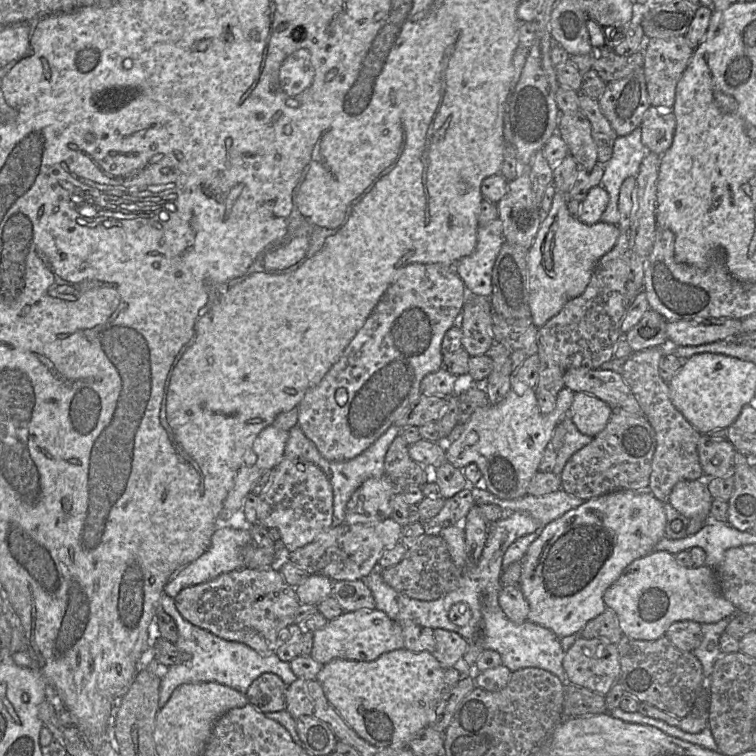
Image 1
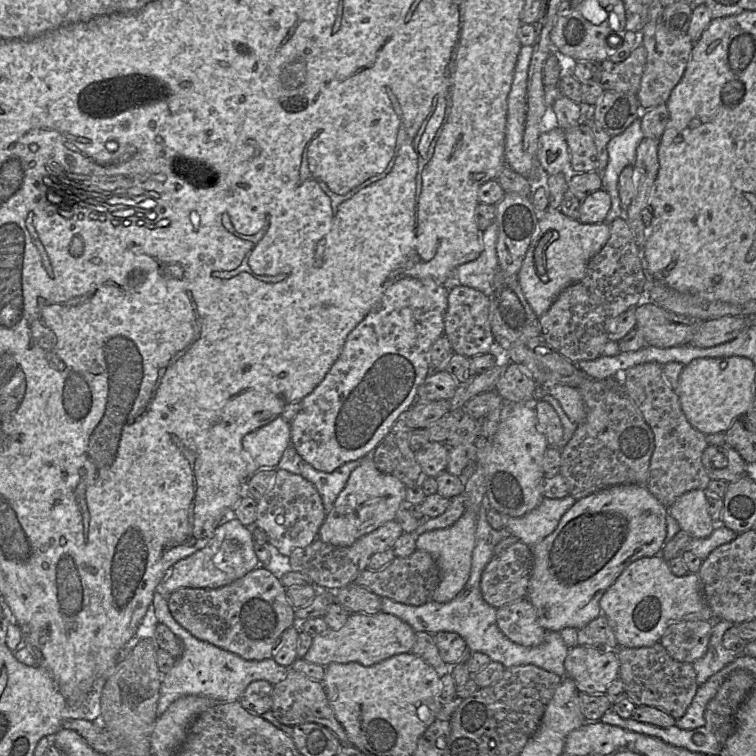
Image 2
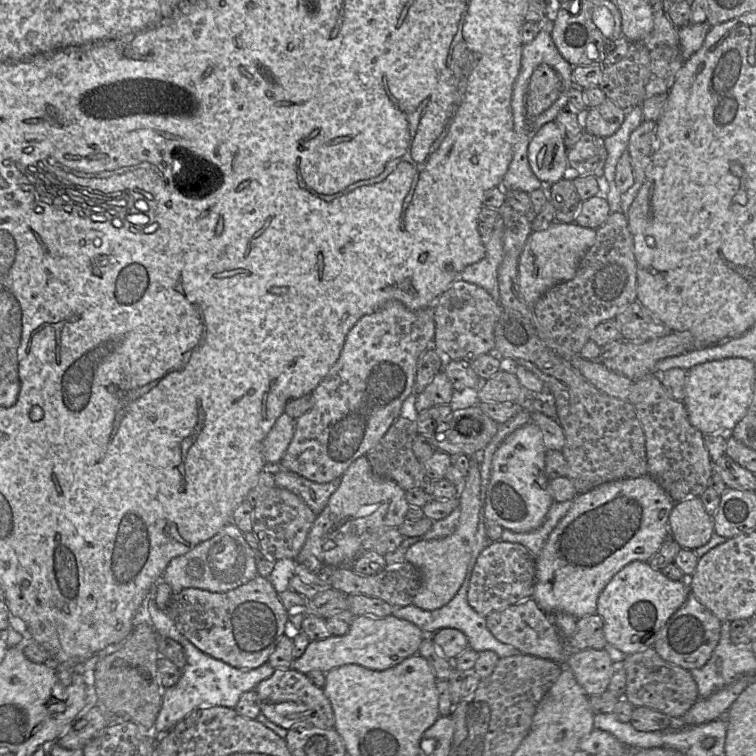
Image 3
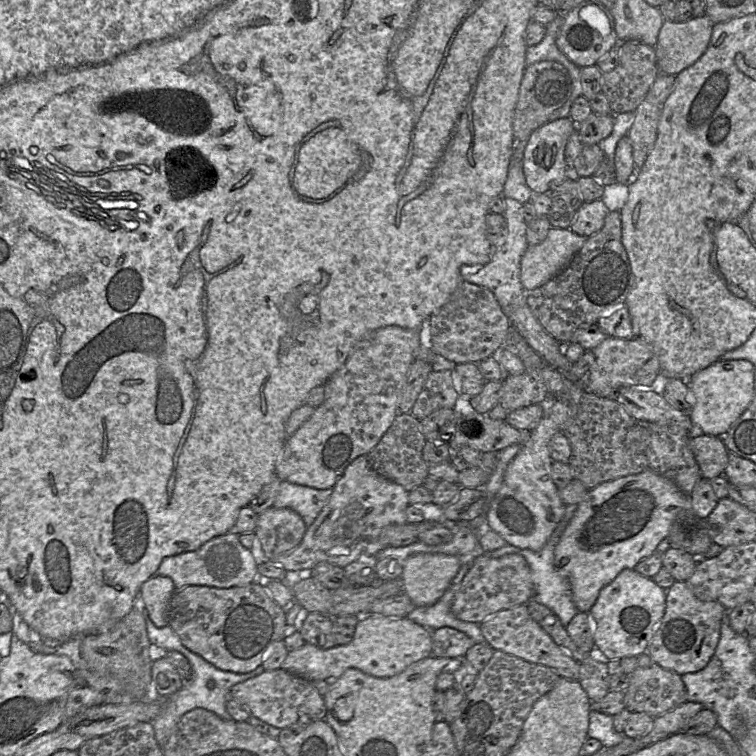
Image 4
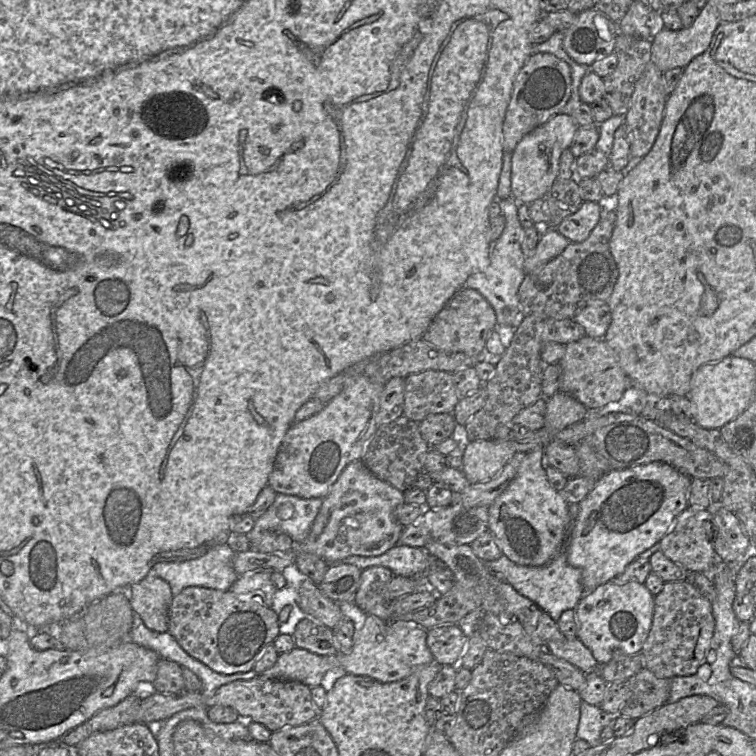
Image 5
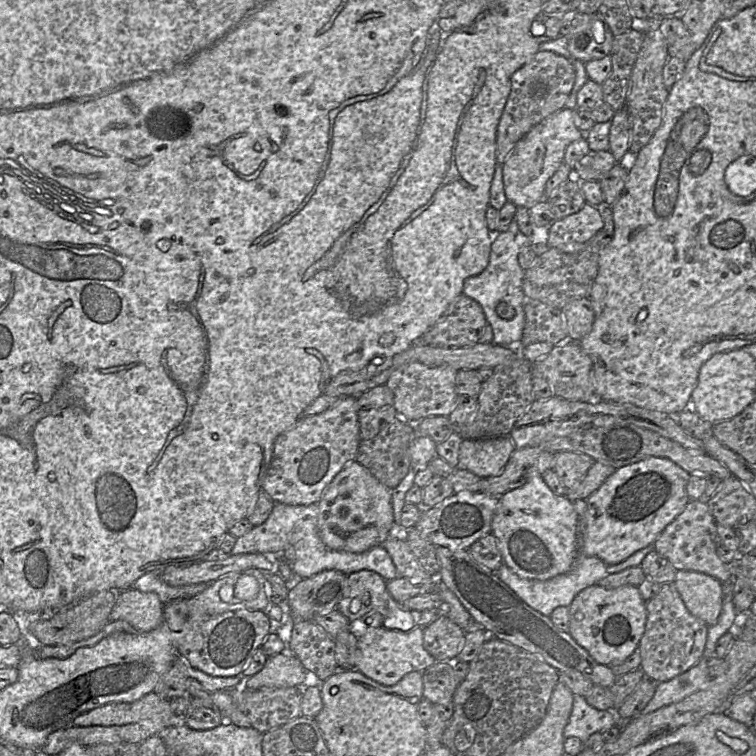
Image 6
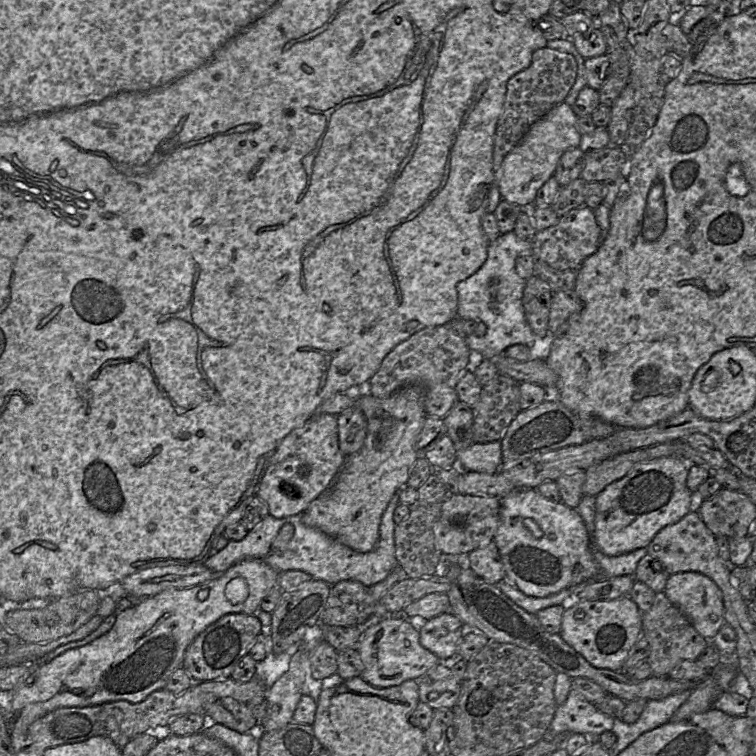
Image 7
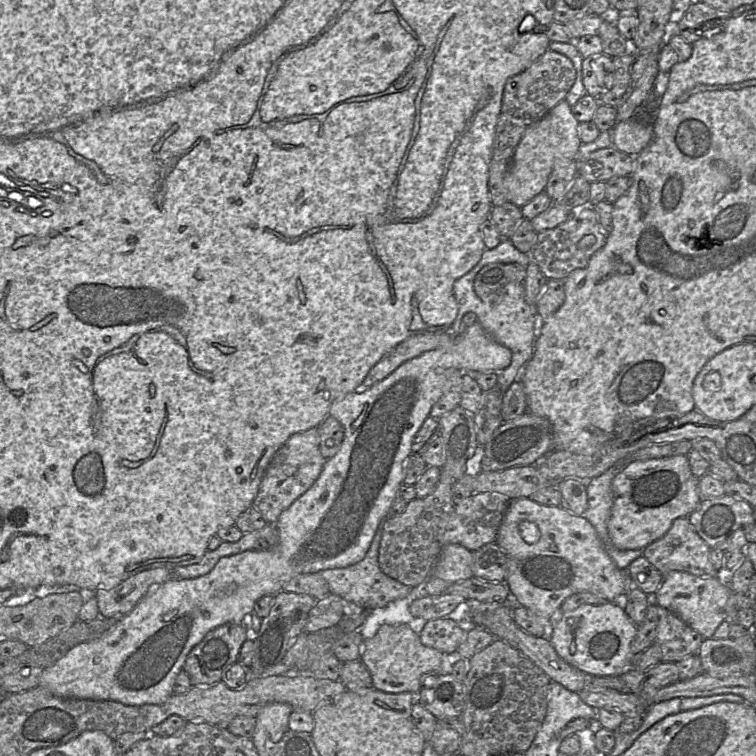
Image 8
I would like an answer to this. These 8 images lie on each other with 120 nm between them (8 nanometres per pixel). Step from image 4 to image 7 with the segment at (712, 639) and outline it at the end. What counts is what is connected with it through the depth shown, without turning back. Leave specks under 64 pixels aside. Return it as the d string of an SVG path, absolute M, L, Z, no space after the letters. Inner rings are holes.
M664 591L655 592L653 603L642 613L642 633L648 641L648 661L652 675L667 677L668 673L683 660L696 660L708 645L685 614L674 605Z

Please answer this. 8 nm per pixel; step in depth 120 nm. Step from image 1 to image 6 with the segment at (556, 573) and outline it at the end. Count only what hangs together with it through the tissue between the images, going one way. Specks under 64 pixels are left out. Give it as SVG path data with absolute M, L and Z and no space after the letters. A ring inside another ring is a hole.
M646 457L638 462L616 468L615 471L587 499L586 527L580 552L595 556L608 564L617 564L636 551L653 543L663 529L678 516L689 503L686 492L690 474L665 457Z

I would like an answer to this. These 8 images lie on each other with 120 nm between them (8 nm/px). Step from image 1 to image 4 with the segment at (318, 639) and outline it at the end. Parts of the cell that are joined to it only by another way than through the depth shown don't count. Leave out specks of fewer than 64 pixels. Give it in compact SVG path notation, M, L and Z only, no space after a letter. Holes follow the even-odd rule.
M371 614L359 619L352 641L347 645L335 645L321 649L305 643L301 648L288 652L281 669L309 681L326 680L328 683L339 678L347 669L356 668L378 678L392 677L411 664L432 654L431 631L414 621Z

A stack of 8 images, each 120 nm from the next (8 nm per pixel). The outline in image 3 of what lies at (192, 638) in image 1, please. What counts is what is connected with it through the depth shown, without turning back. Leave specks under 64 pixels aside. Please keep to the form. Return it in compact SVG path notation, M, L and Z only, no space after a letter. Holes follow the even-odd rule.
M153 593L148 603L148 612L157 635L178 642L183 647L186 658L178 682L170 688L162 689L161 708L154 724L157 740L196 709L213 706L234 708L243 693L255 689L261 681L269 678L275 671L275 668L267 662L255 669L240 670L203 653L177 630L166 611L157 607Z

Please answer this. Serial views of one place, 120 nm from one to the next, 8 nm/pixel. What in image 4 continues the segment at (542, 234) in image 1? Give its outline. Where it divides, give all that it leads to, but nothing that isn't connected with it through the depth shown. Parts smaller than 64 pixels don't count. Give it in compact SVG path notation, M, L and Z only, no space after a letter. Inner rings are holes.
M551 227L541 243L529 245L520 267L520 279L525 290L534 290L560 273L586 239L569 228Z

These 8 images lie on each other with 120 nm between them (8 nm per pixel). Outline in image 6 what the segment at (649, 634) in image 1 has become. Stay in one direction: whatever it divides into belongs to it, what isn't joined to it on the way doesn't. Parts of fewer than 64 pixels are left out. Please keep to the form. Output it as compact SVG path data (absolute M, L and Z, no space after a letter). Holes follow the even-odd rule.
M591 585L579 592L569 605L569 633L600 664L622 663L638 647L647 620L646 602L637 586L606 588Z

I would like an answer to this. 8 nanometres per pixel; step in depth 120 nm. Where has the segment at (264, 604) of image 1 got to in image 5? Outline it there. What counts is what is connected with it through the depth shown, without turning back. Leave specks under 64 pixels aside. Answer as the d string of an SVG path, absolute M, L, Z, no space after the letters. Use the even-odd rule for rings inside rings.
M187 587L173 596L168 608L168 632L191 657L221 674L244 673L252 670L263 650L272 645L279 633L278 615L261 604L261 596L235 593L204 587Z

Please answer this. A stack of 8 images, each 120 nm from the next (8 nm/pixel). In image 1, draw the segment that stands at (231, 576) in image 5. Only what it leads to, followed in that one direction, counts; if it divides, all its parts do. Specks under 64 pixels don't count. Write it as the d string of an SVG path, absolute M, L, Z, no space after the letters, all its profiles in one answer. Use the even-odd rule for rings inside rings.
M218 527L212 534L207 550L194 561L180 568L164 586L164 593L172 598L186 587L204 583L220 574L244 567L243 549L253 543L250 530L233 527Z

